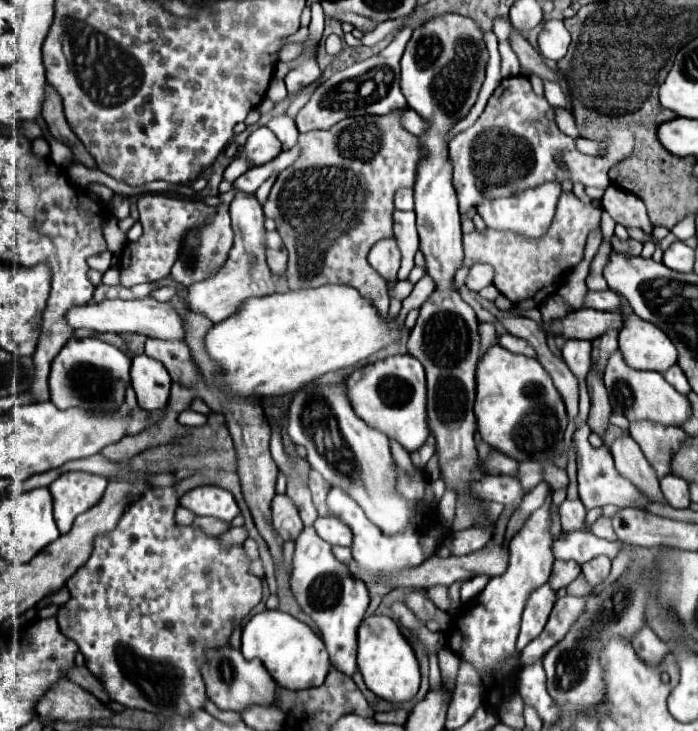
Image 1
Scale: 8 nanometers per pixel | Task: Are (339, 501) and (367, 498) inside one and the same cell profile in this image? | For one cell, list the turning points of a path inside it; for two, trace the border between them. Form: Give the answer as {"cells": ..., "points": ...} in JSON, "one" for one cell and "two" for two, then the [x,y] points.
{"cells":"two","points":[[331,488],[345,491],[355,502],[358,502],[366,517],[376,527],[379,527],[384,535],[392,536],[407,529]]}

